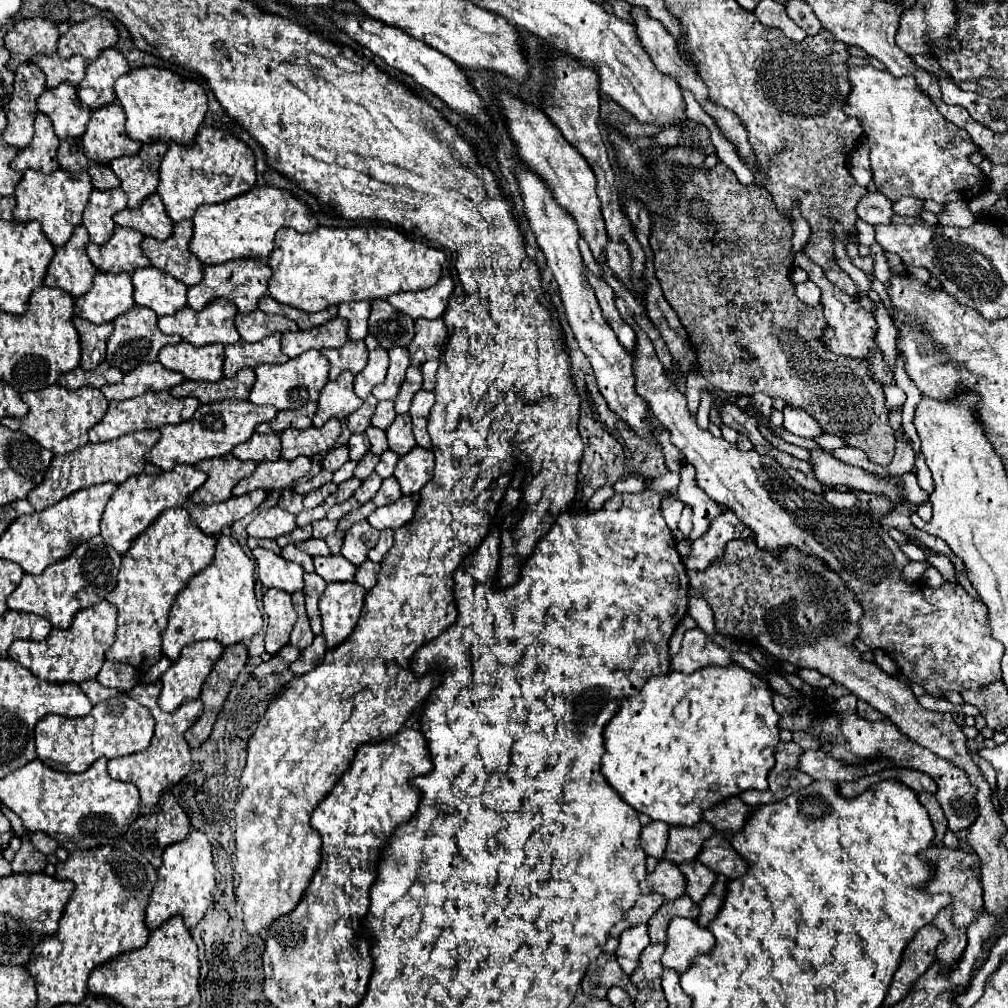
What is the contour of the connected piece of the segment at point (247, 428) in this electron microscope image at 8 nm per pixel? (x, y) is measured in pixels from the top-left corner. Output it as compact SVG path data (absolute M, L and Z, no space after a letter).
M217 401L211 405L199 405L195 415L189 421L183 421L179 425L165 425L161 427L161 439L157 445L145 455L145 459L163 471L171 471L177 463L185 465L195 465L197 461L203 459L213 459L227 455L235 449L235 445L245 443L257 423L271 421L277 415L275 407L259 407L249 401Z

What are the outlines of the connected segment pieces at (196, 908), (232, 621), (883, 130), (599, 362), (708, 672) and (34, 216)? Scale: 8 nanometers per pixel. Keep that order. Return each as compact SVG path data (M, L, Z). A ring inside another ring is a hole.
M191 831L187 839L167 847L167 851L163 853L163 865L157 869L157 883L153 887L145 911L147 929L155 931L167 919L181 915L185 927L191 931L203 919L211 903L213 887L215 887L215 867L213 867L209 839L199 831Z
M221 535L215 545L213 561L195 577L191 577L179 597L175 597L167 629L161 635L163 655L169 661L177 661L181 649L195 641L213 639L227 647L259 633L263 627L263 613L257 607L253 575L255 563L243 553L241 545L233 537Z
M853 67L849 69L851 79L851 93L845 101L845 111L851 117L857 117L869 147L871 147L871 169L873 181L877 189L887 195L891 201L897 201L905 195L919 197L919 199L933 199L937 203L951 203L951 201L971 201L983 191L983 173L969 161L969 155L977 151L975 143L967 137L967 131L947 123L945 117L937 111L935 103L929 99L925 91L921 91L911 77L893 77L887 71L879 71L875 67Z
M523 163L517 165L515 177L517 177L519 191L521 191L521 197L523 197L523 203L525 203L525 215L529 219L529 225L531 225L535 237L537 237L541 251L545 253L547 265L553 271L555 281L561 287L561 299L563 299L563 305L565 305L567 321L569 321L569 325L575 333L575 339L577 339L581 351L591 361L591 367L595 371L601 395L605 397L609 409L615 411L623 421L627 421L639 437L651 439L651 435L653 435L651 425L645 419L647 403L633 389L635 375L633 375L631 353L627 353L627 349L621 347L621 343L617 341L609 323L603 319L599 303L597 303L595 293L593 293L593 287L587 283L585 265L583 265L583 259L581 259L581 253L579 253L579 247L577 247L579 227L577 227L575 219L571 219L571 215L567 211L563 211L563 207L559 207L559 203L555 203L555 195L547 187L547 183L543 183L531 169L523 167Z
M737 663L731 667L703 667L697 669L695 673L677 673L677 671L669 671L663 677L653 677L649 679L643 689L639 691L639 695L635 697L625 697L619 703L619 711L615 713L615 719L611 719L605 727L605 755L603 755L603 765L601 765L601 773L607 779L607 783L621 795L621 799L625 803L629 803L631 807L635 807L637 813L645 813L655 821L663 821L667 825L673 827L691 827L695 823L701 821L701 815L705 809L727 801L729 797L737 797L743 791L749 789L757 789L757 791L765 791L767 789L767 773L769 769L775 765L775 745L779 743L779 715L773 709L773 691L769 689L769 683L765 679L761 679L759 675L745 671L743 667L739 667Z
M57 169L53 175L43 175L41 171L25 171L21 183L15 187L17 207L13 211L13 219L19 223L39 221L47 239L55 247L61 247L71 237L73 229L81 225L81 217L89 203L91 191L93 187L87 173L67 173Z

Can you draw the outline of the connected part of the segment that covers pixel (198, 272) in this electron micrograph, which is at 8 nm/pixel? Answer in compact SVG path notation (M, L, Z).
M179 221L173 225L173 235L167 241L157 241L153 237L145 237L141 241L141 249L151 265L167 275L173 275L187 287L201 283L203 265L189 251L189 241L193 235L191 221Z

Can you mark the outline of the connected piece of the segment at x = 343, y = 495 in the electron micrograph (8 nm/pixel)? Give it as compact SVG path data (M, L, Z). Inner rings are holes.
M351 477L351 479L347 479L345 483L341 483L339 489L337 489L337 499L339 499L339 503L351 499L353 493L355 493L355 489L357 489L359 485L361 485L361 481L359 481L357 477Z

